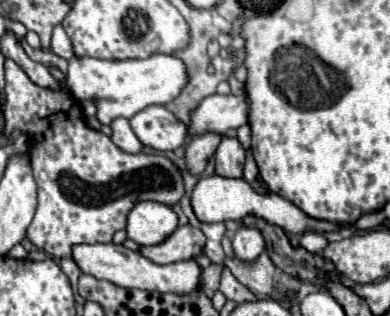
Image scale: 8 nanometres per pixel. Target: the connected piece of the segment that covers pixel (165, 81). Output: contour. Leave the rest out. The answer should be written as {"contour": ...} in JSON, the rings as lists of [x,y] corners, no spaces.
{"contour":[[[151,55],[147,59],[105,61],[91,57],[69,59],[67,87],[79,101],[93,101],[97,105],[97,119],[111,125],[117,117],[131,119],[135,113],[149,105],[165,105],[173,101],[187,83],[185,65],[171,55]]]}

